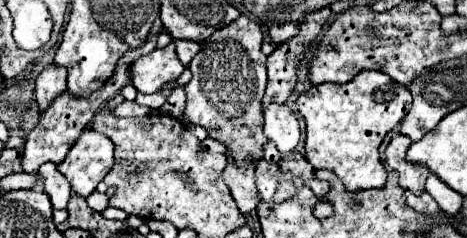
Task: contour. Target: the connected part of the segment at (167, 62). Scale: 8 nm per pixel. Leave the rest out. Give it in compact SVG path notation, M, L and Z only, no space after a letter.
M174 43L164 49L154 49L148 55L136 59L130 67L130 81L140 93L156 93L170 79L178 79L184 65L176 57Z

